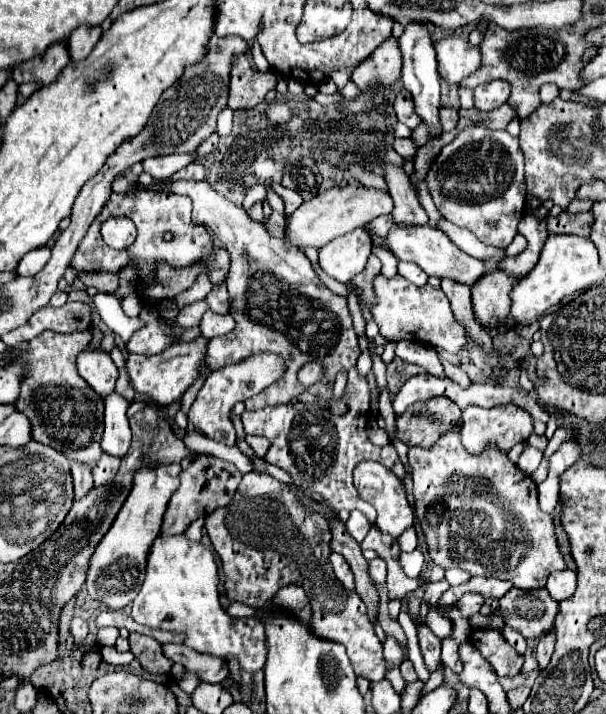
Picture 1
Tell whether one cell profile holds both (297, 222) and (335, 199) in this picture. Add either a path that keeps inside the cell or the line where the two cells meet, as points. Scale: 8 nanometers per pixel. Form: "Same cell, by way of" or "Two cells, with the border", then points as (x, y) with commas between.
Same cell, by way of (320, 209)

